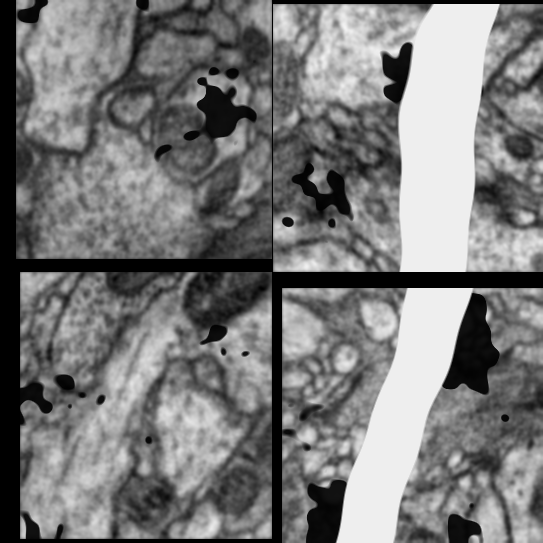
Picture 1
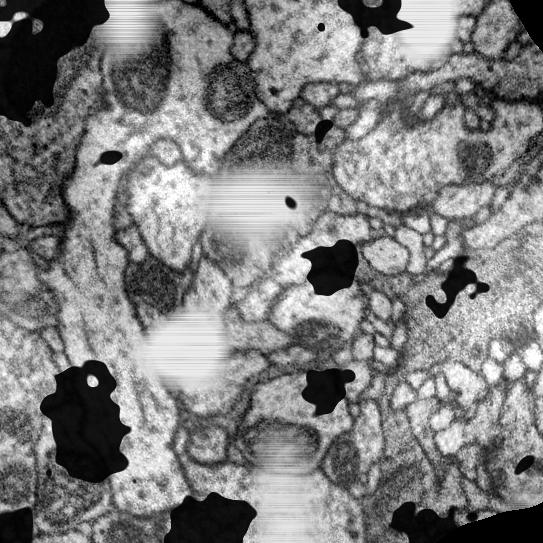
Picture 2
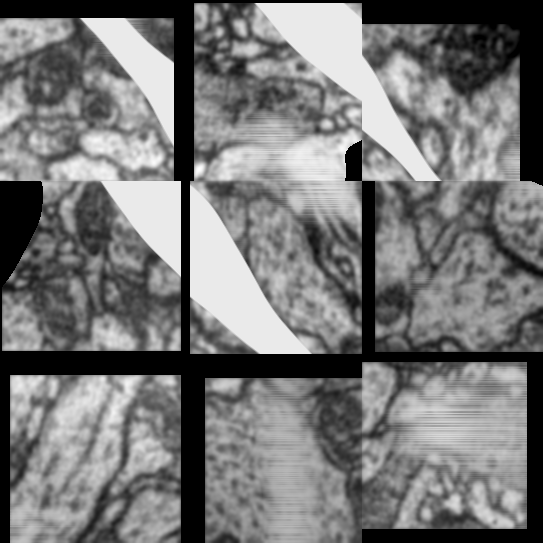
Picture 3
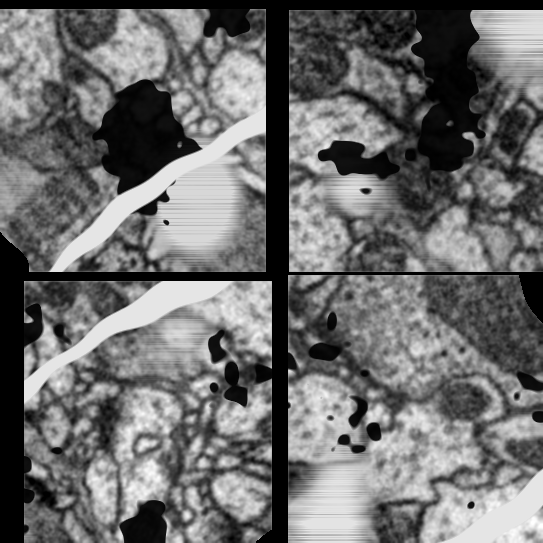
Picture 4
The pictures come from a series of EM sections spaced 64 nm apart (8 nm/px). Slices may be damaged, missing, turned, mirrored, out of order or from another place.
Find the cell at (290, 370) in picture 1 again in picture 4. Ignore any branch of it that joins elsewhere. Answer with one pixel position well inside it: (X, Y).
(180, 102)

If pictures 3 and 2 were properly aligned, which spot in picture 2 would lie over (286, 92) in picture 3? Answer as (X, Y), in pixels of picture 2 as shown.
(529, 241)

